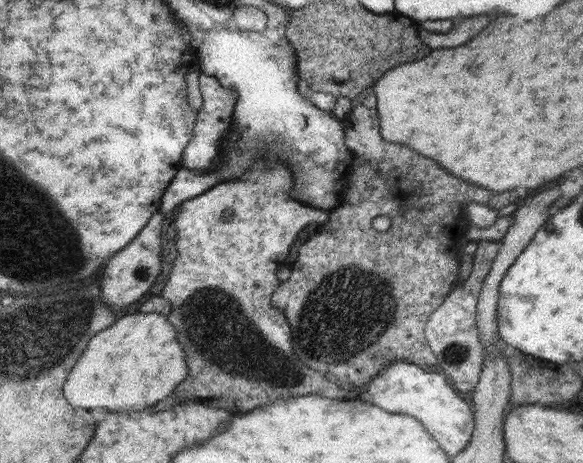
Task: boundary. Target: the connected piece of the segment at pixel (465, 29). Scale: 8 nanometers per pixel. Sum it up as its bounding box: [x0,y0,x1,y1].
[421,16,487,48]

